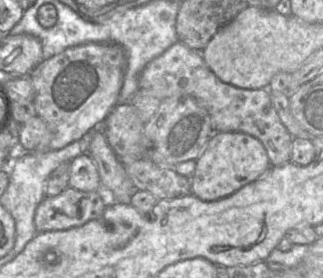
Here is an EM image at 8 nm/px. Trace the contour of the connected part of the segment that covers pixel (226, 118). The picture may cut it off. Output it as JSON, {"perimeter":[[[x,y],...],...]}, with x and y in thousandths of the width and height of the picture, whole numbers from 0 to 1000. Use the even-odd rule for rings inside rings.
{"perimeter":[[[554,147],[458,227],[433,266],[430,317],[498,363],[533,345],[594,345],[641,392],[663,478],[746,475],[796,496],[845,601],[898,579],[907,493],[867,435],[830,320],[749,320],[690,299],[638,234],[622,187]]]}

